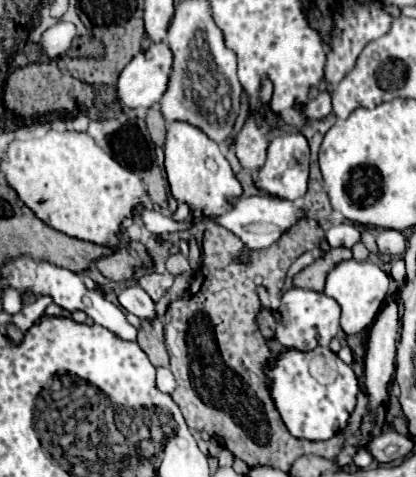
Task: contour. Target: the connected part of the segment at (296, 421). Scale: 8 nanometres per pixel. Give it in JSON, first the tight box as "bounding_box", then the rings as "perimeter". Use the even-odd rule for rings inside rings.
{"bounding_box":[268,350,360,440],"perimeter":[[[286,350],[282,356],[276,358],[276,362],[270,362],[268,364],[268,378],[272,380],[270,392],[290,434],[306,440],[328,440],[346,426],[356,406],[356,394],[360,388],[352,366],[344,364],[340,358],[338,358],[338,378],[330,384],[320,384],[310,374],[310,358],[312,358],[310,352]]]}

